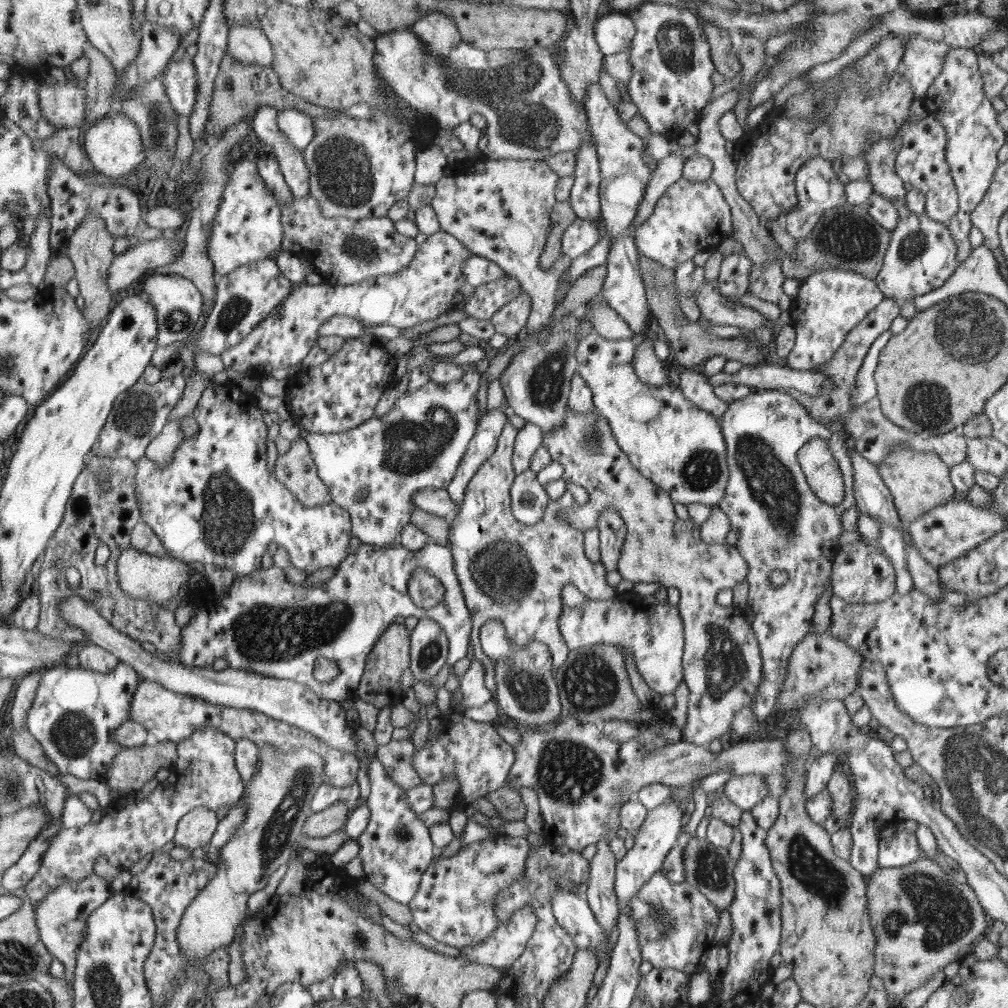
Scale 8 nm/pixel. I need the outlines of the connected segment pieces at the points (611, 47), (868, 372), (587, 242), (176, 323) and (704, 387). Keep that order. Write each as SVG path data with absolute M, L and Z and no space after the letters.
M603 12L595 23L595 40L605 56L628 51L635 34L631 18L619 13Z
M886 330L878 336L872 343L869 352L864 358L862 367L859 369L858 375L855 377L855 388L857 393L853 398L851 408L860 408L872 398L877 397L877 383L874 374L879 362L880 352L886 346L886 343L892 338L892 332Z
M577 218L564 230L560 244L564 254L574 259L586 254L599 241L599 238L597 224L592 224L590 220L584 220L584 218Z
M156 271L145 283L142 283L144 294L152 300L152 306L158 312L159 338L158 345L166 346L177 340L184 340L190 336L194 326L198 324L198 318L202 314L202 296L198 287L180 275Z
M687 368L680 374L680 389L689 402L694 403L696 407L700 407L700 410L706 410L714 415L720 427L722 427L720 419L725 416L729 403L720 401L720 398L714 395L714 389L709 386L706 376L699 369Z

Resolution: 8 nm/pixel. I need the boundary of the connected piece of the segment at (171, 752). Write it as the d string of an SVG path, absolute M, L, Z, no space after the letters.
M160 741L159 745L122 748L107 774L106 783L116 792L138 792L161 768L172 769L178 758L177 743Z

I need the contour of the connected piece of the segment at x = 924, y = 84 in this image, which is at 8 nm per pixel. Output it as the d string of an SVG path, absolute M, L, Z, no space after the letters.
M918 35L906 43L901 72L910 82L915 98L921 99L940 75L948 51L950 46L945 42L924 39Z

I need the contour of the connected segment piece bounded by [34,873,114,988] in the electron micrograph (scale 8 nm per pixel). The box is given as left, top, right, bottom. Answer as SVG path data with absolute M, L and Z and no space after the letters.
M93 873L88 879L79 882L72 882L60 886L57 890L44 896L35 910L36 927L40 931L40 939L51 954L64 964L66 969L66 982L72 988L76 971L76 950L79 944L85 939L84 928L90 914L98 909L110 896L112 896L112 886L105 880Z

